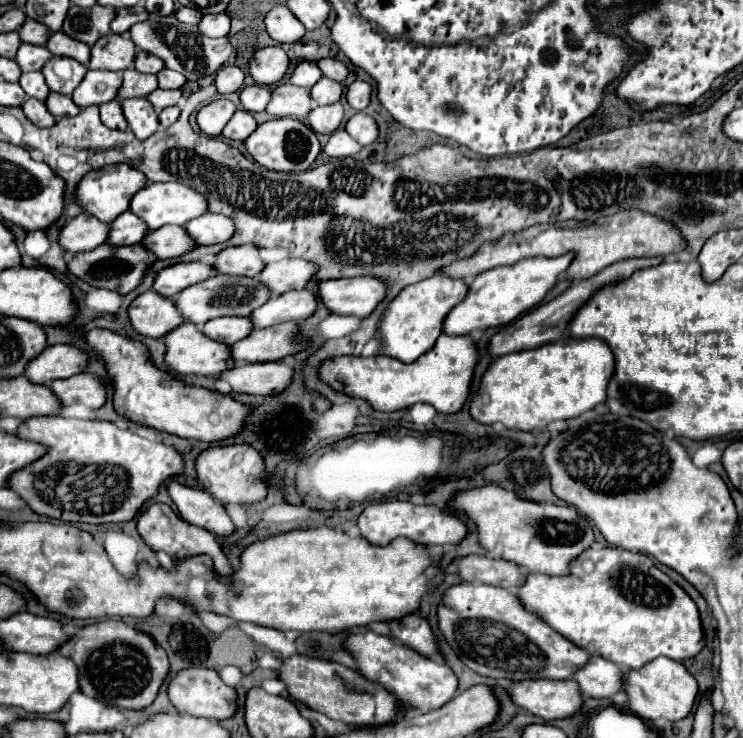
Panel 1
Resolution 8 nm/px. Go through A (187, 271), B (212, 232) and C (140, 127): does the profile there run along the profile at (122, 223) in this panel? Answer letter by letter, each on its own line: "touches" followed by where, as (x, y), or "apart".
A: apart
B: apart
C: apart

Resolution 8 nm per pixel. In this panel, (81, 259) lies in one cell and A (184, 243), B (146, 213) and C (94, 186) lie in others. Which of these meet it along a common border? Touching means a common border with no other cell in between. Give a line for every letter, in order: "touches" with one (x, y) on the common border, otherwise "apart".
A: touches (146, 250)
B: apart
C: apart

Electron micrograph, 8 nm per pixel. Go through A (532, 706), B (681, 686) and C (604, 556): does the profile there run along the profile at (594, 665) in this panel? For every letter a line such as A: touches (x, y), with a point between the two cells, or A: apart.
A: touches (578, 687)
B: touches (621, 680)
C: touches (608, 660)

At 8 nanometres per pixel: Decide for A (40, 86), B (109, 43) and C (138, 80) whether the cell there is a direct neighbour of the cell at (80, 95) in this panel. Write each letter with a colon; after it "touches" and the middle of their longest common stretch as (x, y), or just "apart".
A: apart
B: touches (105, 69)
C: touches (118, 85)

